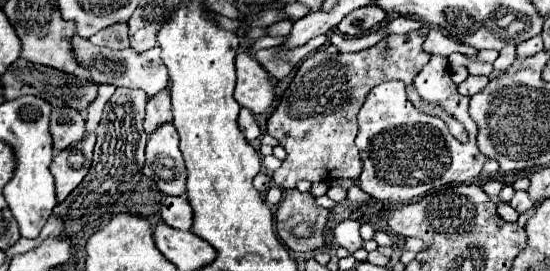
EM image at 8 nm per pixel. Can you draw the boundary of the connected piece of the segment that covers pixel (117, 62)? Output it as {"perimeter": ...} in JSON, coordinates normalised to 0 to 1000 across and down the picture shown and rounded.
{"perimeter":[[[136,137],[133,144],[133,181],[136,203],[144,218],[144,232],[165,262],[165,284],[176,314],[184,306],[202,306],[213,321],[245,321],[245,328],[260,328],[271,365],[278,365],[285,343],[293,343],[296,328],[304,328],[307,314],[307,277],[304,277],[304,247],[296,240],[289,196],[289,173],[278,173],[264,196],[249,196],[245,181],[224,181],[224,188],[205,188],[195,173],[176,173],[169,166],[162,144],[151,137]]]}

